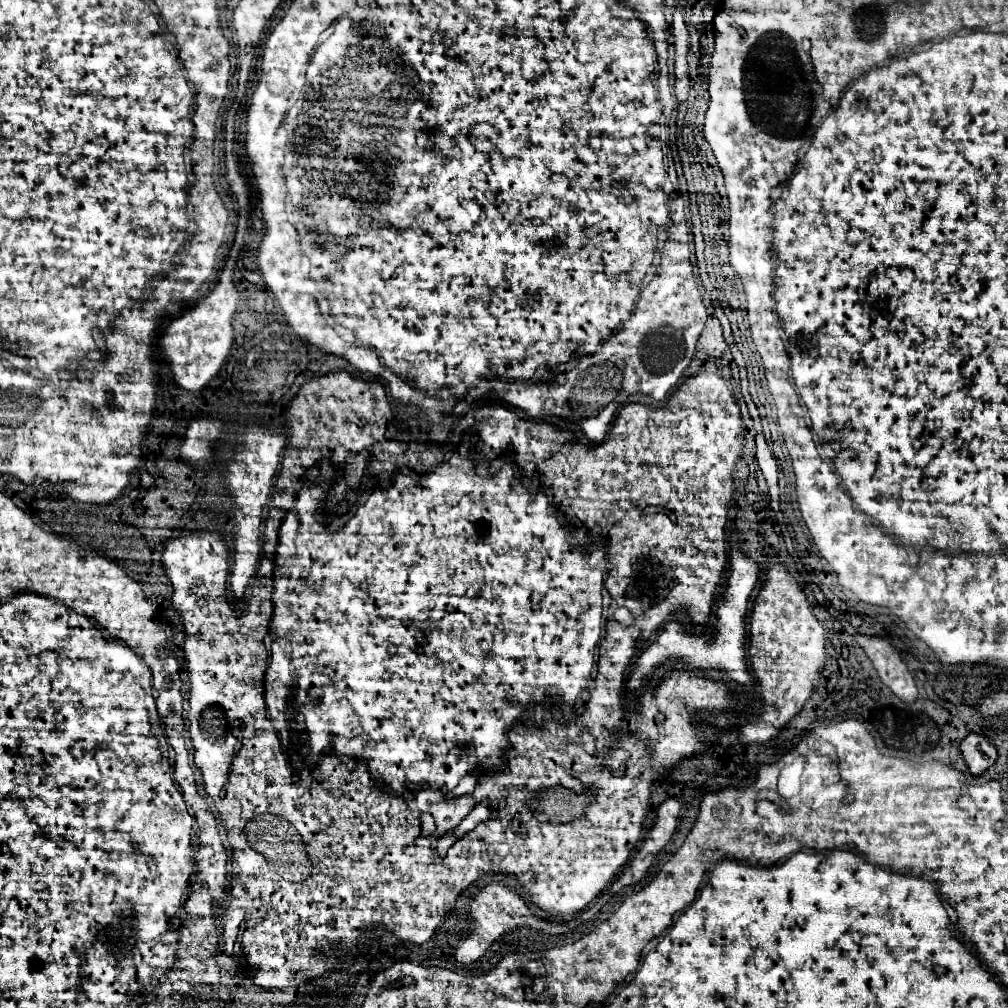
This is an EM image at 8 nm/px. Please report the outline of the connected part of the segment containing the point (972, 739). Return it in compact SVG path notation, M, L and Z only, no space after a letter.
M976 732L968 734L962 740L960 750L962 750L962 756L964 756L964 760L966 760L972 774L982 774L998 758L996 746L984 734L976 734Z

